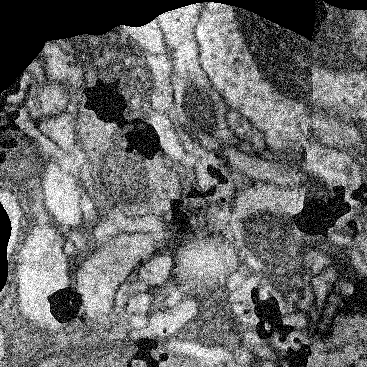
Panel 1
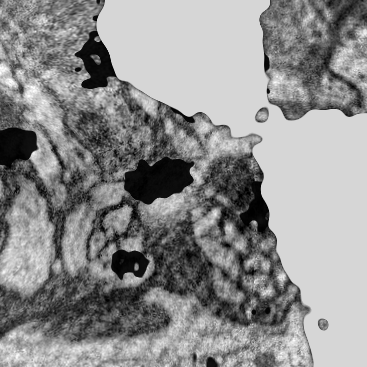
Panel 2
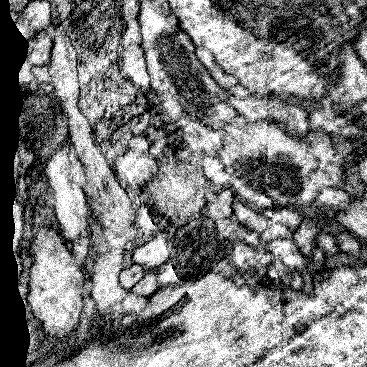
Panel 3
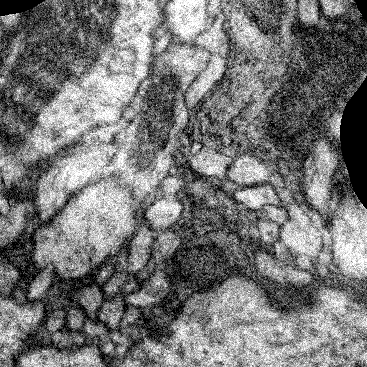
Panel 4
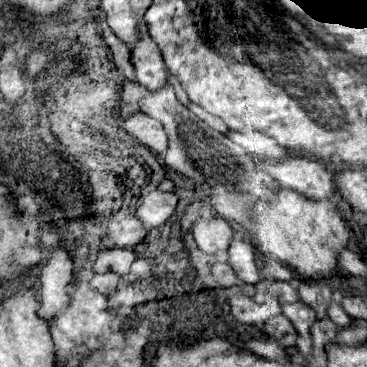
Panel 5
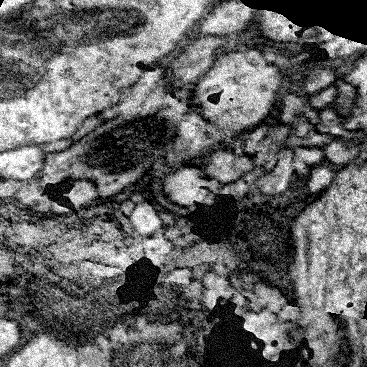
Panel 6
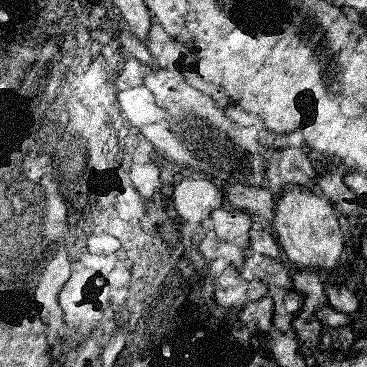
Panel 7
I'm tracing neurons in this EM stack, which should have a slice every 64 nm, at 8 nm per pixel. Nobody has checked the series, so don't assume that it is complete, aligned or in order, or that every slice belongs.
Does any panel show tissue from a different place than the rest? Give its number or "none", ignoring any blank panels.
none

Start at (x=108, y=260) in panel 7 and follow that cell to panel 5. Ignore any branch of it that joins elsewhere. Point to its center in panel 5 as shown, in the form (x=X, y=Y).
(x=107, y=283)

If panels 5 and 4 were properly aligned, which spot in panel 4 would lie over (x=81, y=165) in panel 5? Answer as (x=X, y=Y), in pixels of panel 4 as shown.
(x=262, y=99)

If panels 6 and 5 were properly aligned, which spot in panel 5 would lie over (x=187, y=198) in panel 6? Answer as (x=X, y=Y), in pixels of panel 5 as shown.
(x=199, y=233)

